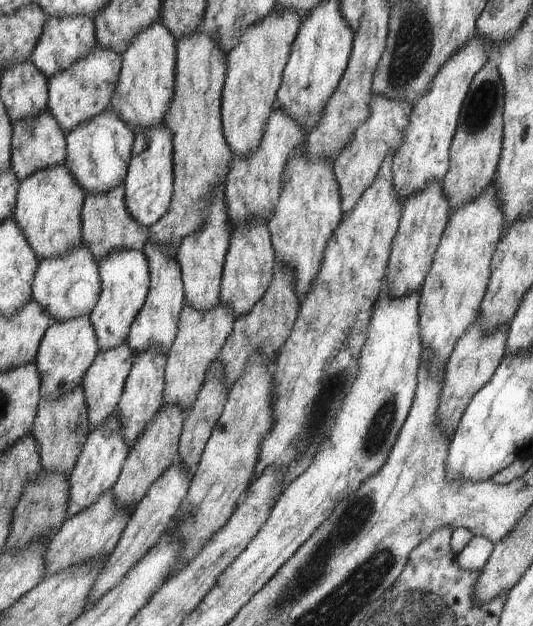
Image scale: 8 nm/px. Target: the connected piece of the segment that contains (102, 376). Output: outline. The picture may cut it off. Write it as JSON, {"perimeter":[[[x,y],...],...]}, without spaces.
{"perimeter":[[[129,342],[123,343],[123,345],[115,347],[115,349],[109,349],[109,351],[99,350],[98,358],[95,359],[91,369],[87,371],[87,375],[85,375],[82,383],[87,407],[89,408],[90,433],[98,426],[103,425],[105,421],[109,421],[111,415],[118,413],[119,403],[122,402],[127,379],[130,378],[130,371],[135,363],[135,357],[135,353],[129,347]]]}

